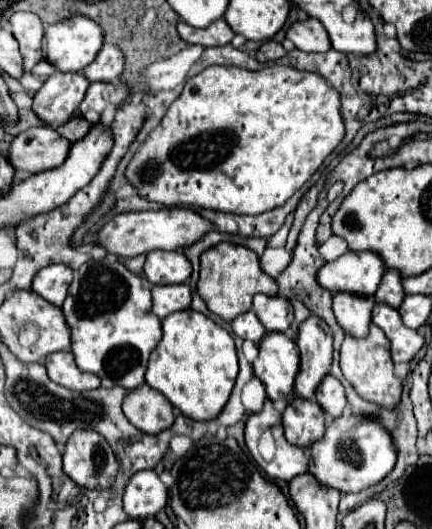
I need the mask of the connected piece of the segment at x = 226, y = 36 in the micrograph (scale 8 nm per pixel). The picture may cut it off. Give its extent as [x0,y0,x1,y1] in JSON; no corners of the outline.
[178,19,234,47]

